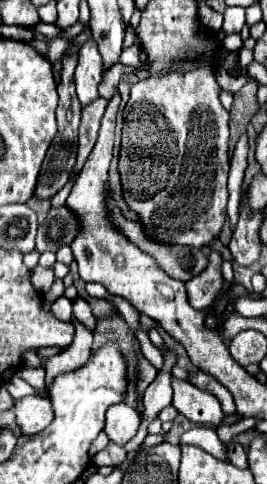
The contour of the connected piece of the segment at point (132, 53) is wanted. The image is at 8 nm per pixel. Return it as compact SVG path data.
M133 45L133 47L129 47L129 49L125 49L125 51L121 53L121 57L119 57L119 62L123 65L134 66L141 70L148 70L151 65L150 61L140 61L139 55L140 47L135 47L135 45Z

